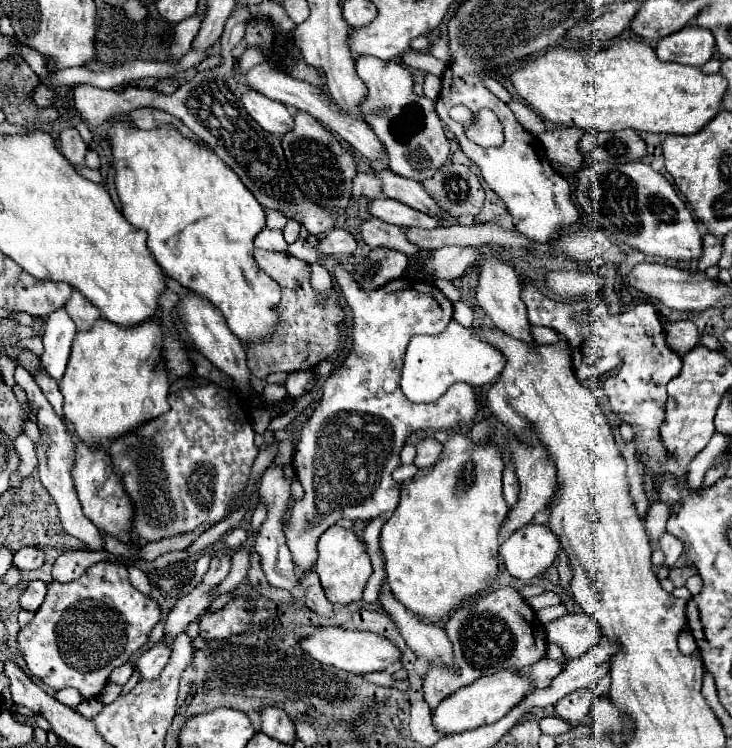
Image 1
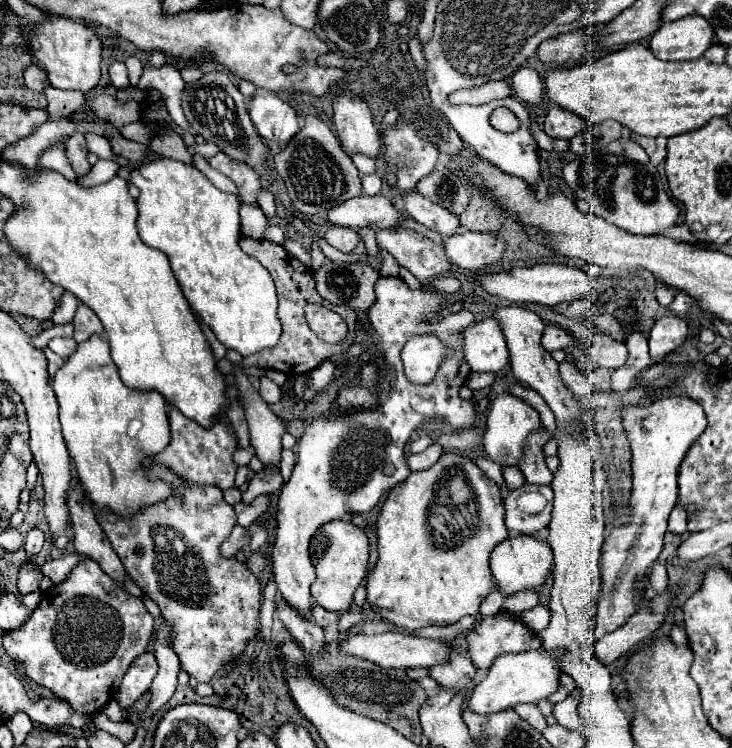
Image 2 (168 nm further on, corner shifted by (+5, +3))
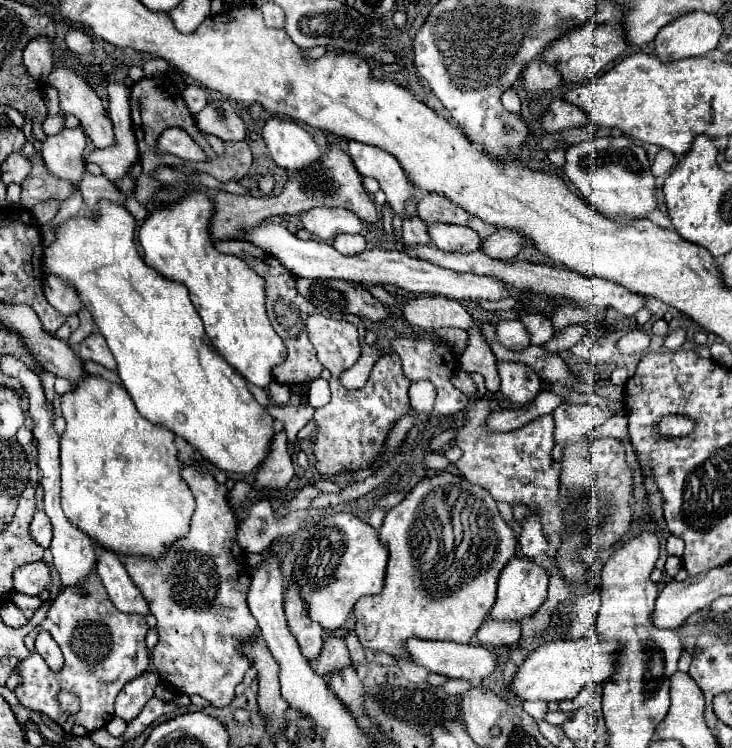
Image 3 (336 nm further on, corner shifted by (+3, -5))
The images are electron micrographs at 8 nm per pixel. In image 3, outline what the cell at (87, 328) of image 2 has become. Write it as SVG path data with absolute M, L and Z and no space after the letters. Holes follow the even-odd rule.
M91 334L89 338L85 338L81 342L79 356L81 356L81 360L91 360L109 370L115 370L115 358L111 356L111 350L107 348L107 342L103 340L101 334Z

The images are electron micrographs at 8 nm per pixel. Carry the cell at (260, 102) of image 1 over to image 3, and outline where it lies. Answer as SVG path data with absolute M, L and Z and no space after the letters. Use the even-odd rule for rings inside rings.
M269 118L263 126L263 140L275 164L287 172L303 170L321 158L311 134L291 120Z

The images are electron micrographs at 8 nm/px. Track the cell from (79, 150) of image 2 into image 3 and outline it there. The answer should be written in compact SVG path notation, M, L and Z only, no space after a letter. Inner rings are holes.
M85 172L83 180L79 182L79 190L83 194L83 210L87 216L97 216L97 204L101 200L109 200L115 204L125 204L125 194L121 194L105 176L93 176Z

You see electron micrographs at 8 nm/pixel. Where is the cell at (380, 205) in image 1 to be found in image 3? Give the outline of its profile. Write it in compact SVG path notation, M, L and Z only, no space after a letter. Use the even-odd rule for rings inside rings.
M311 208L301 216L307 232L323 242L333 242L339 234L359 234L365 224L347 208Z

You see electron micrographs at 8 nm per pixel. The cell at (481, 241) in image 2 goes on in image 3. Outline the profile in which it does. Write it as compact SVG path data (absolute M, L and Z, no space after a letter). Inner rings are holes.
M499 228L495 234L491 234L483 242L483 252L497 260L509 260L509 258L517 256L527 242L529 242L527 236L523 236L521 232L513 232L509 228L507 230Z

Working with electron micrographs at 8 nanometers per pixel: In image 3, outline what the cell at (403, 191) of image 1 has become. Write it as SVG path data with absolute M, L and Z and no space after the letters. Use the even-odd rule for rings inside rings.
M433 224L429 226L433 244L443 252L477 252L481 250L481 238L469 226Z

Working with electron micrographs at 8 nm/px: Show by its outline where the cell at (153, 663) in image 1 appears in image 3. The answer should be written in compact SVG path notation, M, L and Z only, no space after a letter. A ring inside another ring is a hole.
M145 672L137 680L127 682L115 700L115 716L123 718L125 722L137 718L143 706L153 696L157 684L159 684L159 676L155 672Z

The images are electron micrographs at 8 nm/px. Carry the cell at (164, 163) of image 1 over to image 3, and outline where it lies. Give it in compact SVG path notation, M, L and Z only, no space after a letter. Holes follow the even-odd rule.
M191 192L169 210L157 210L139 228L139 242L143 246L143 260L149 268L159 270L163 278L187 286L193 306L197 308L205 332L217 352L241 376L261 388L273 382L271 370L287 356L283 340L275 334L265 314L263 278L257 276L243 260L229 254L219 254L209 236L209 220L213 216L213 202L201 194Z

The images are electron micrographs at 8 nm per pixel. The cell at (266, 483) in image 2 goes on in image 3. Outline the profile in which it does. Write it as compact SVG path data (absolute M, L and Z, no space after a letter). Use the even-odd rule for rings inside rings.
M281 430L273 440L273 448L271 454L267 456L267 462L257 472L255 482L257 486L267 490L281 490L289 484L293 474L295 474L293 460L287 452L287 434L285 430Z

